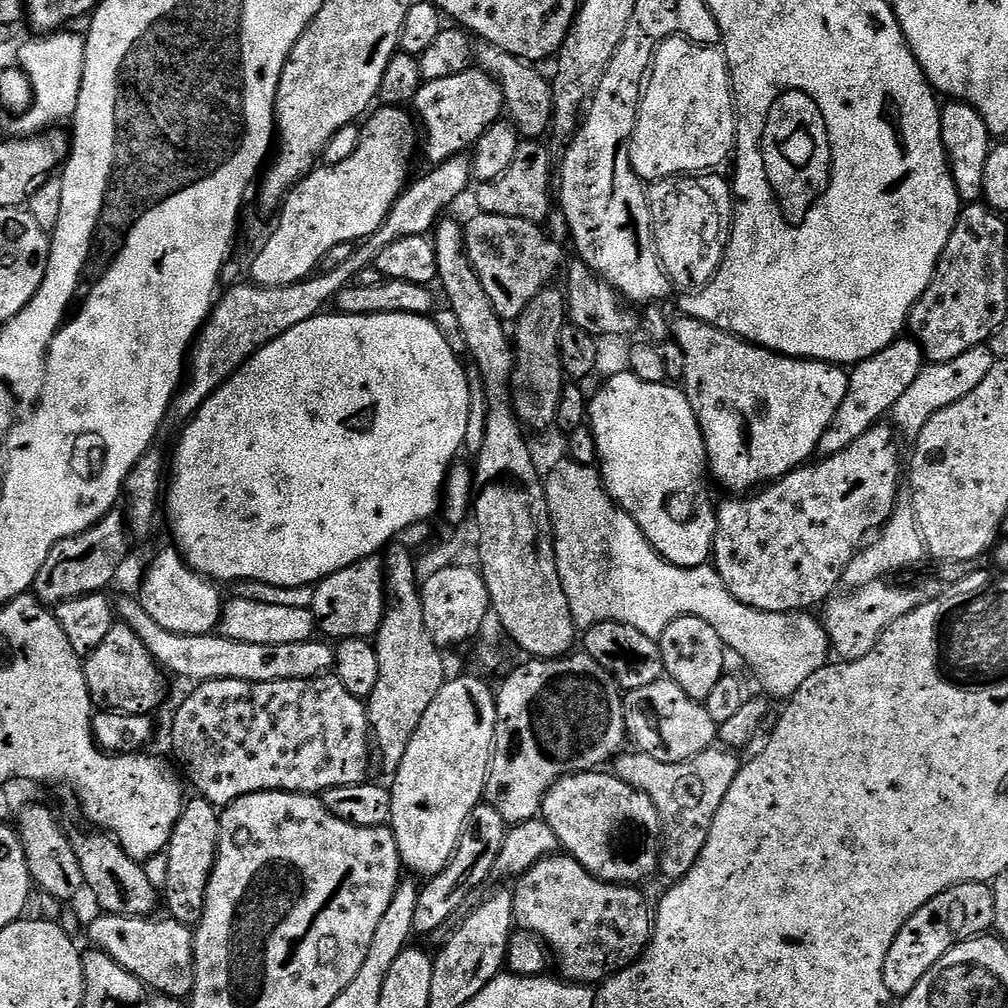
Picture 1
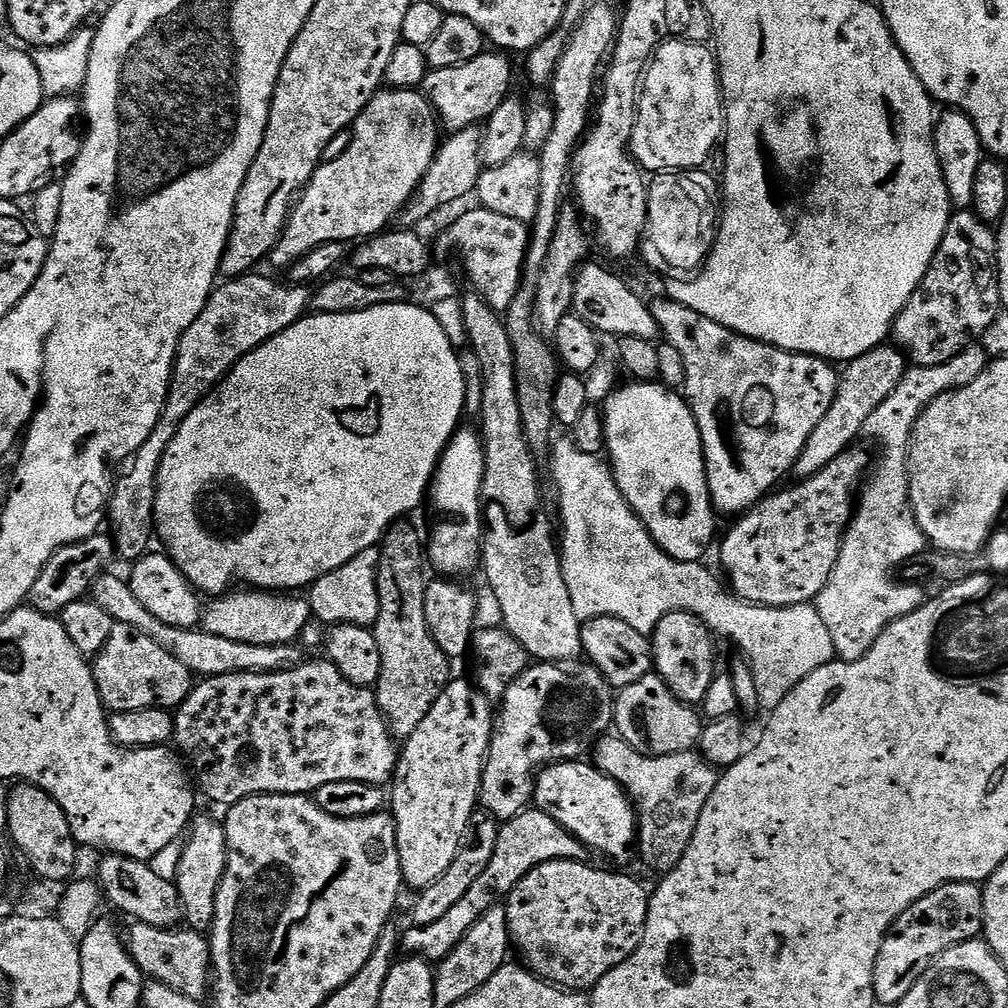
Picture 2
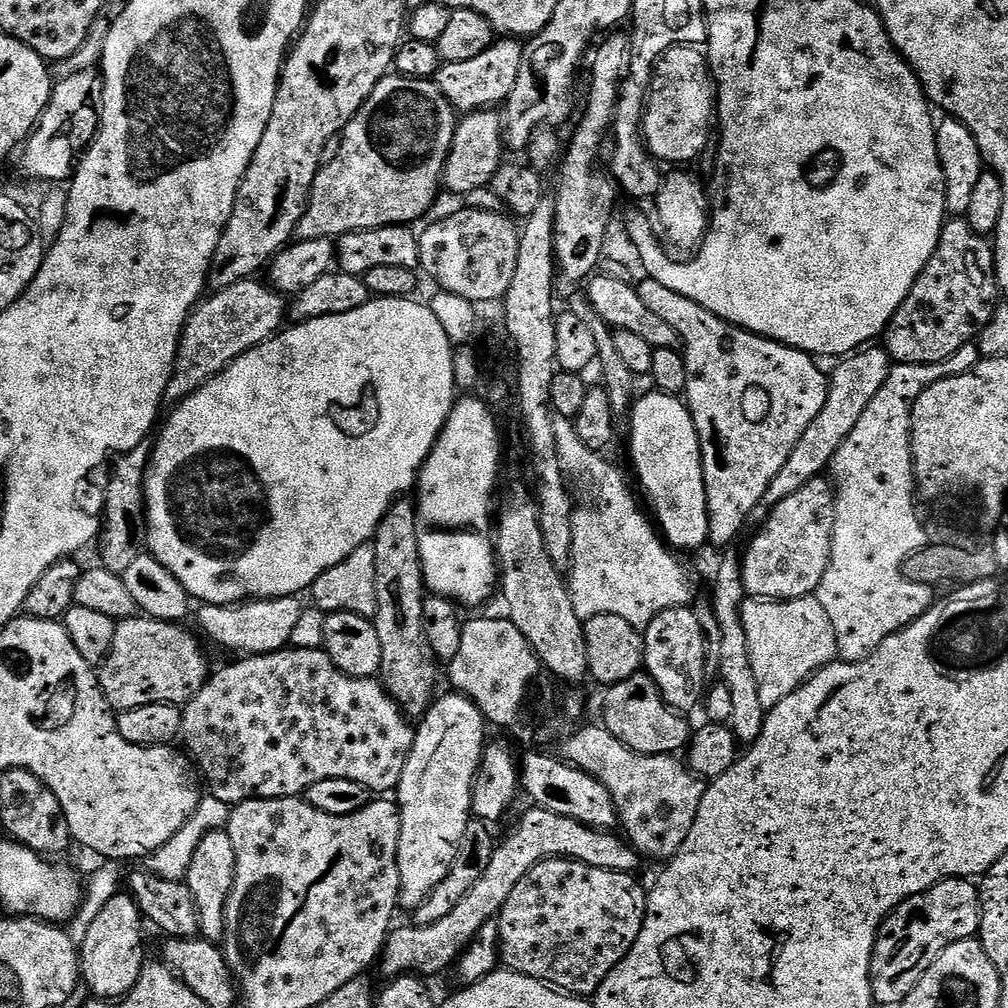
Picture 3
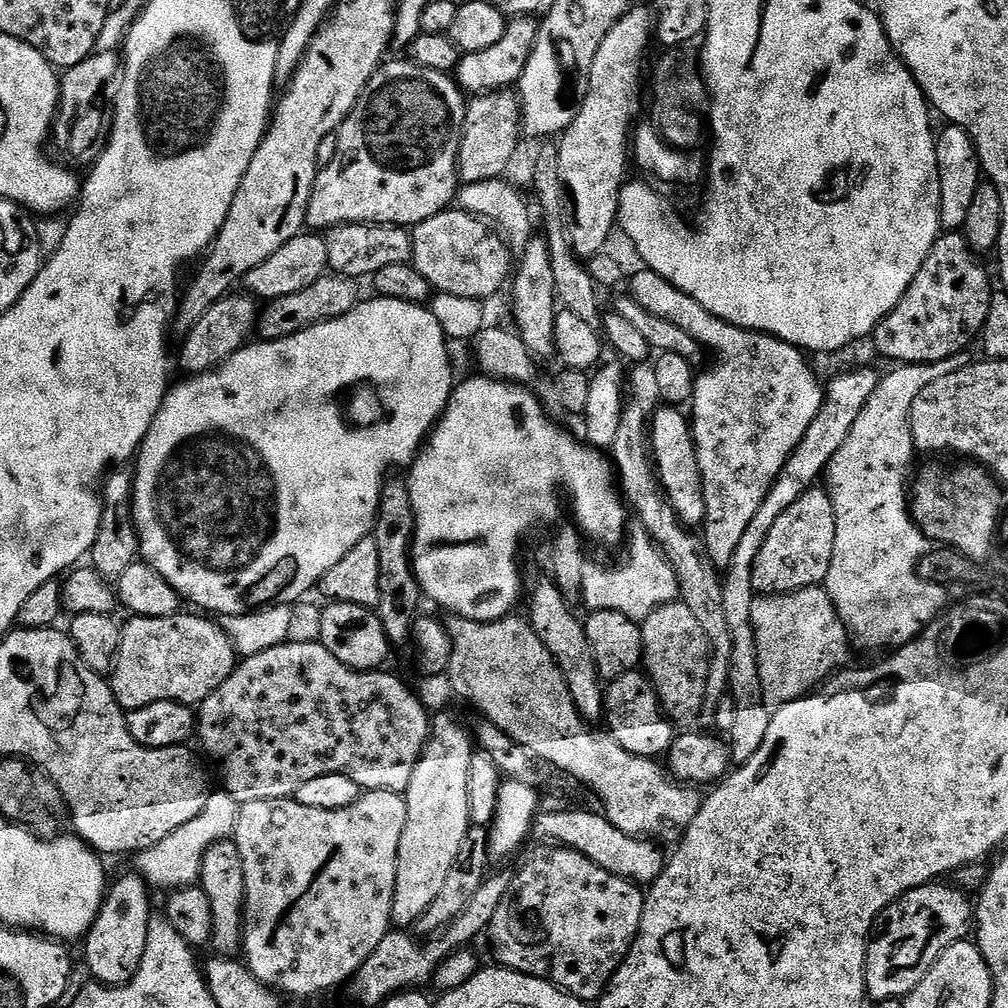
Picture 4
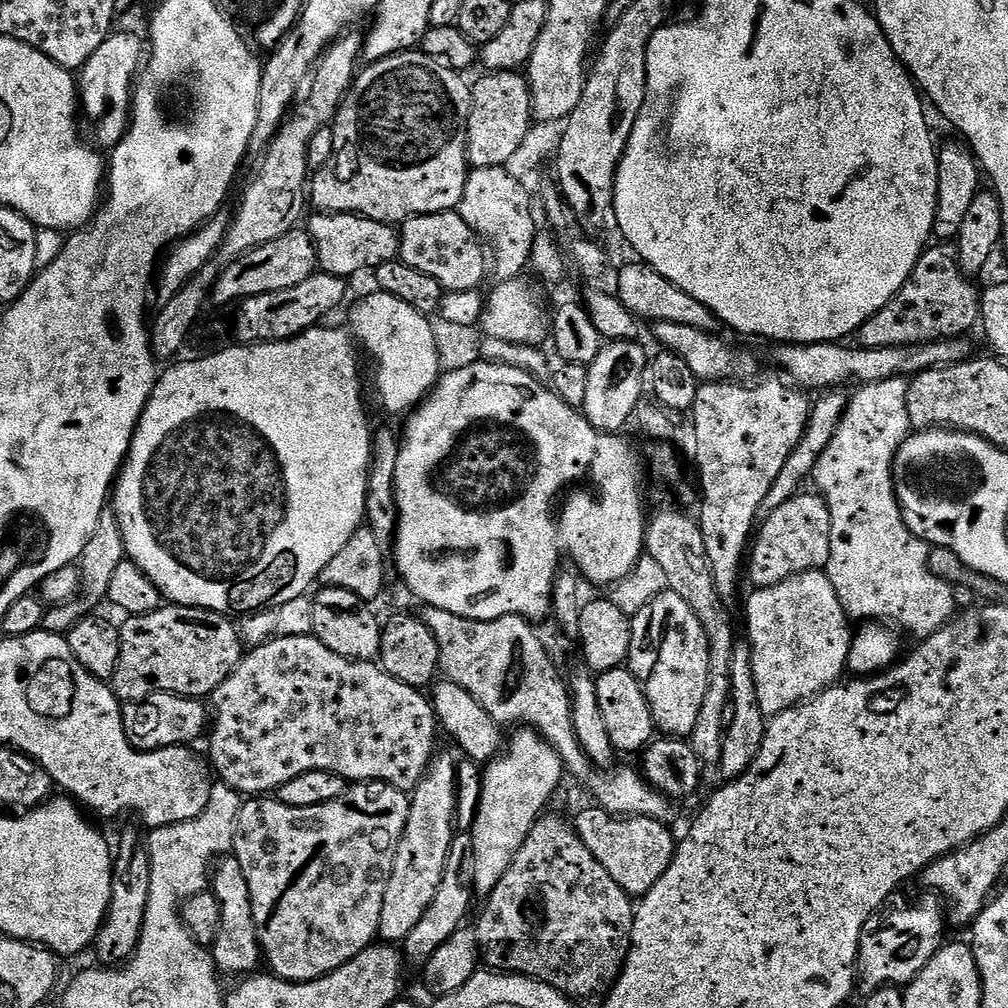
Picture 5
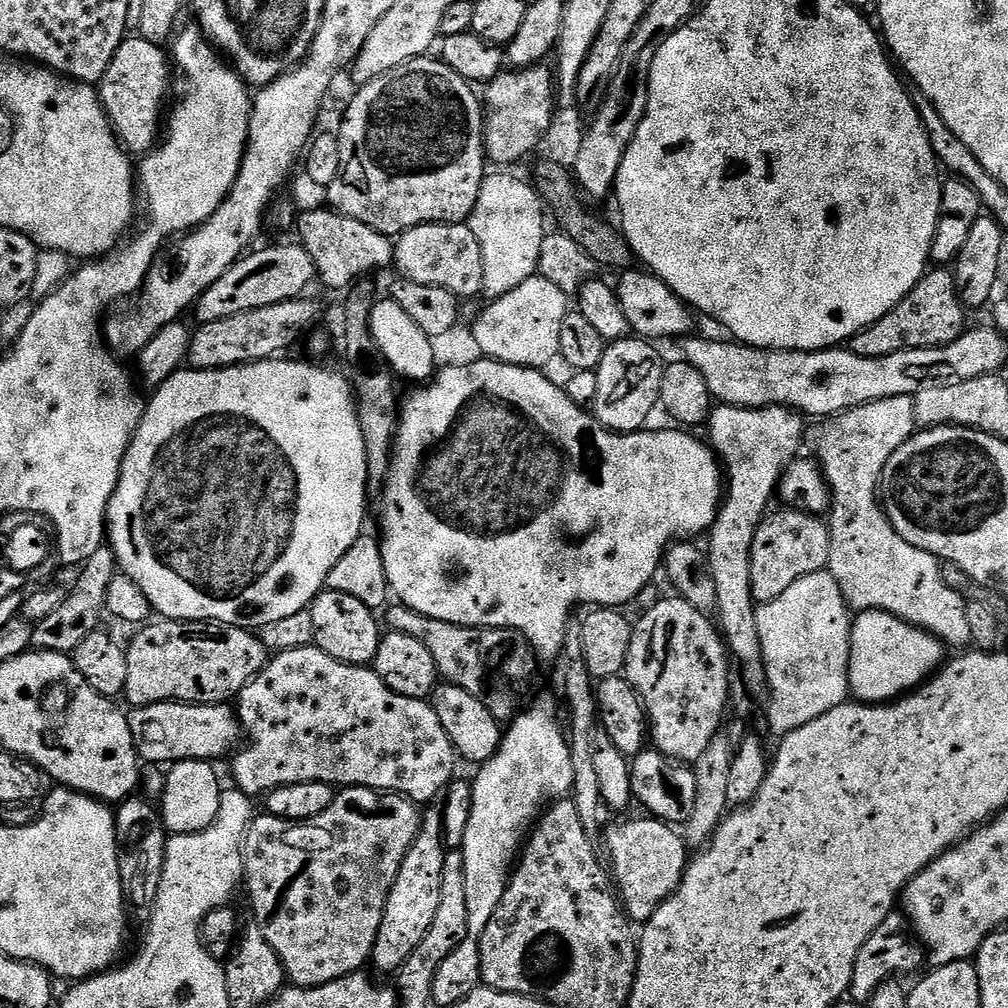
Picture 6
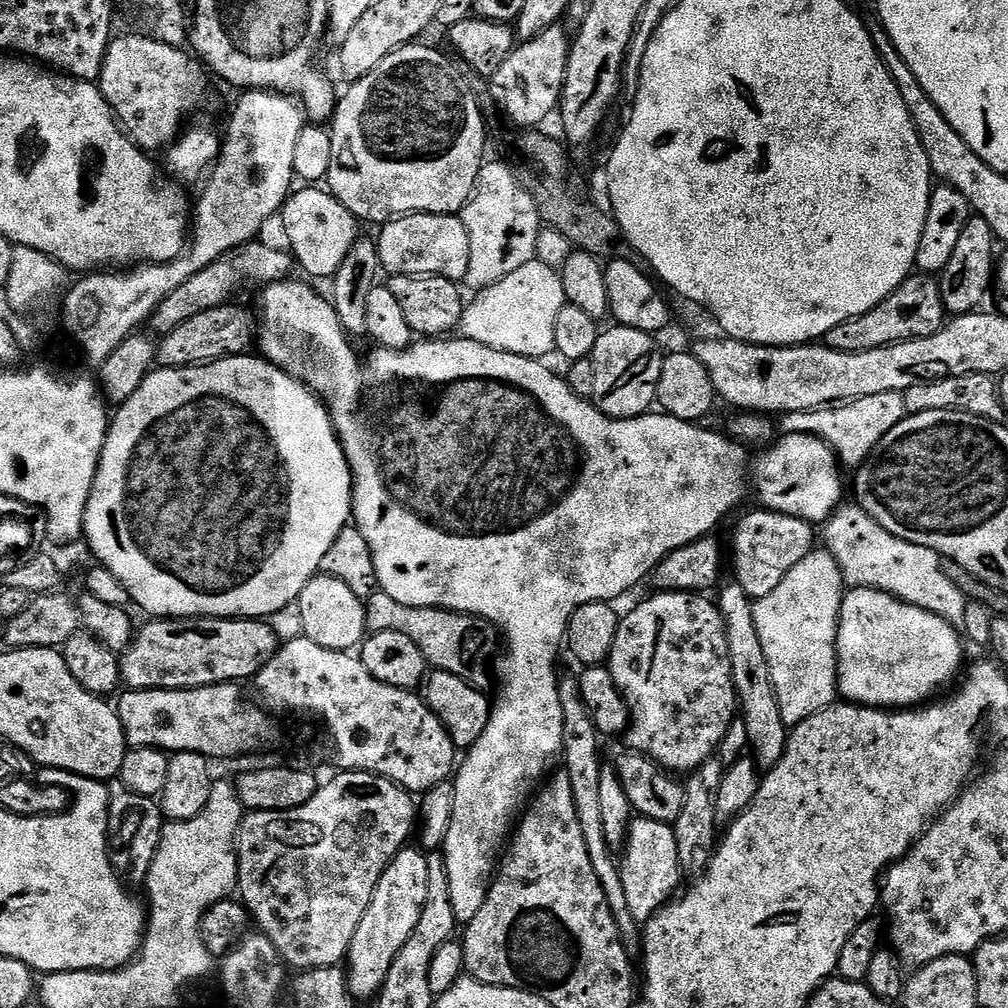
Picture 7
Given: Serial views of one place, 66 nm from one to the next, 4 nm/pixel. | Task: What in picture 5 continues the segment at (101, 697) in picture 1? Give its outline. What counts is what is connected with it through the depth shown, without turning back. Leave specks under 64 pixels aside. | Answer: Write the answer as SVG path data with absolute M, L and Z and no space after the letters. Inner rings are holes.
M160 606L144 616L128 616L120 628L120 661L110 687L121 702L149 700L154 694L174 694L189 698L208 698L214 689L222 686L246 655L246 645L240 629L231 624L227 615L208 612L205 608Z

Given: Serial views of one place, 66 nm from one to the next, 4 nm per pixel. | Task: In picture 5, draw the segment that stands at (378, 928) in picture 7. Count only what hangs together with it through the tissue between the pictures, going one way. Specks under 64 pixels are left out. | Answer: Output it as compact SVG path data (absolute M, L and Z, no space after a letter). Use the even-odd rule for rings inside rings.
M443 754L437 755L424 779L415 785L408 805L408 825L402 834L398 854L394 858L394 870L390 874L390 886L382 902L379 939L384 942L402 942L422 922L426 910L442 886L446 862L456 828L456 789L458 764Z

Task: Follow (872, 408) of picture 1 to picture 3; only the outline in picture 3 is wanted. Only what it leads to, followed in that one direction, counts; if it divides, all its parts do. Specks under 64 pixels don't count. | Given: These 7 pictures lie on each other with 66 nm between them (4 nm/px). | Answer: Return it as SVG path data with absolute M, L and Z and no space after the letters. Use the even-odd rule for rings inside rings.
M870 346L841 359L837 364L840 365L830 372L828 397L822 410L818 410L818 418L814 418L814 422L810 422L810 426L806 426L806 434L802 434L802 438L798 438L794 450L790 450L790 458L786 458L782 470L778 470L778 474L774 474L770 486L766 486L766 494L762 494L762 502L758 506L754 506L751 514L750 520L753 525L763 524L771 514L772 508L778 506L778 502L790 498L790 494L798 494L798 490L802 490L802 486L817 479L823 473L820 471L823 468L825 471L831 465L838 446L842 446L842 442L846 442L850 430L854 430L854 426L858 424L866 406L885 384L886 378L889 377L892 359L887 349Z

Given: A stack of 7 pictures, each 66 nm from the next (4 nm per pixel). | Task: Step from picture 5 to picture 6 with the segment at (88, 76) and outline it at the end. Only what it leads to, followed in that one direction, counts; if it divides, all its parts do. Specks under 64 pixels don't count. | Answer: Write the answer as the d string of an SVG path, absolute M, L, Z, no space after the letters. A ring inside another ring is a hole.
M137 34L125 38L112 53L104 77L98 81L100 103L104 105L104 111L121 145L132 154L147 153L157 141L162 128L164 99L170 96L170 60L166 52L164 57L163 51L165 49L161 45L146 41Z

